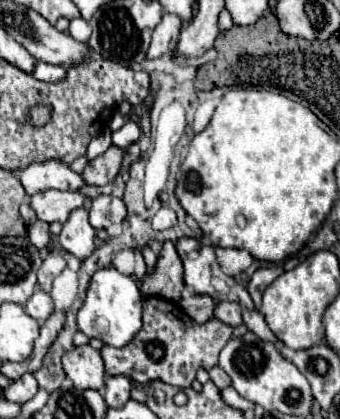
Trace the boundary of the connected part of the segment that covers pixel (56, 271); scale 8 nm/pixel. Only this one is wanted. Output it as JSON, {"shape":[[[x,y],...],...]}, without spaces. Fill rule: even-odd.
{"shape":[[[52,249],[48,253],[48,257],[44,259],[40,271],[38,271],[38,285],[44,289],[44,291],[50,291],[52,289],[52,281],[54,277],[58,277],[66,267],[66,261],[62,257],[62,253],[58,249]]]}

